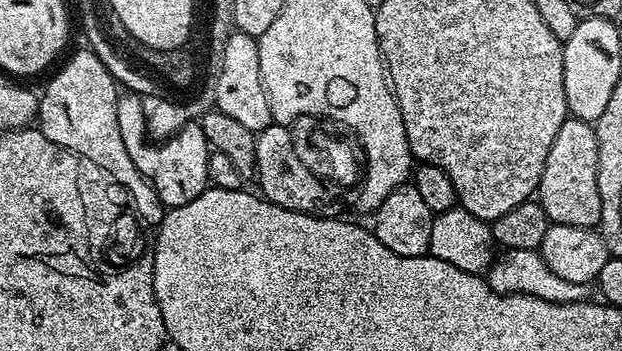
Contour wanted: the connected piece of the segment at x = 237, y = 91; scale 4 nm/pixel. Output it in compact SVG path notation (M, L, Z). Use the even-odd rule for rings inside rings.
M233 30L226 38L222 51L222 66L217 72L215 107L222 114L230 114L230 118L235 118L253 134L259 134L273 124L270 102L262 82L257 37Z

